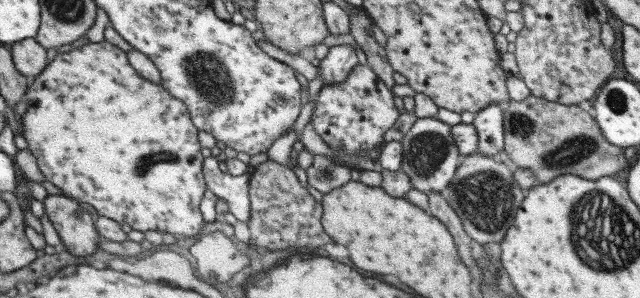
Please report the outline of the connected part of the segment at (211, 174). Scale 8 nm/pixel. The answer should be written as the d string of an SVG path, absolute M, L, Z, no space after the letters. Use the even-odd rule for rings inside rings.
M205 157L202 160L202 175L206 190L210 190L216 198L222 199L227 204L227 211L241 223L249 220L248 178L245 172L239 176L231 176L217 169L216 157Z

